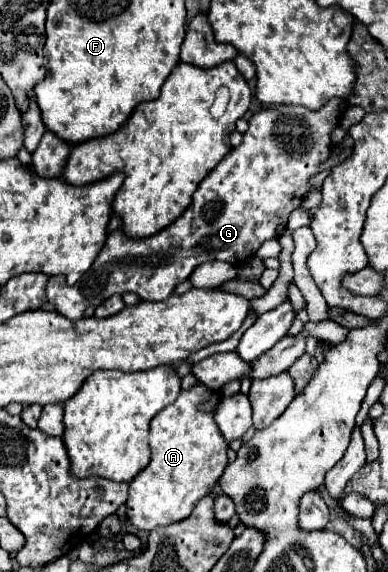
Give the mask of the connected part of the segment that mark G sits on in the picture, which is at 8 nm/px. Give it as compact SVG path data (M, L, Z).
M331 99L325 107L319 111L309 111L305 107L297 105L281 105L281 107L269 107L259 113L255 113L249 119L249 129L243 133L243 141L239 147L233 147L219 165L199 183L197 191L193 193L191 205L183 211L181 217L175 219L175 223L167 225L159 233L145 237L145 239L133 239L123 229L115 229L107 237L107 245L91 265L91 269L75 283L67 285L65 277L51 277L47 283L47 299L57 307L57 311L71 321L77 321L83 317L85 309L89 305L101 305L111 295L123 295L127 291L137 293L145 301L165 301L173 289L183 283L197 265L205 261L227 261L231 265L241 265L249 257L255 255L255 251L261 247L263 241L279 237L287 229L287 217L293 209L301 205L301 199L313 191L309 185L309 179L319 173L319 165L329 157L331 153L331 139L329 133L333 127L339 125L339 117L345 111L347 103L339 99Z

